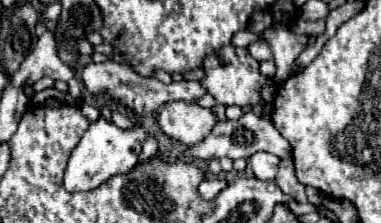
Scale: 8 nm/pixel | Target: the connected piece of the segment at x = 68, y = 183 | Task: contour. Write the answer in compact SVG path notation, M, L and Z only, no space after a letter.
M100 117L98 121L90 123L84 137L72 151L66 171L64 171L64 187L68 193L80 193L80 191L92 191L112 179L114 175L128 173L136 167L140 149L146 141L146 129L144 127L132 127L132 129L118 129L114 123Z

